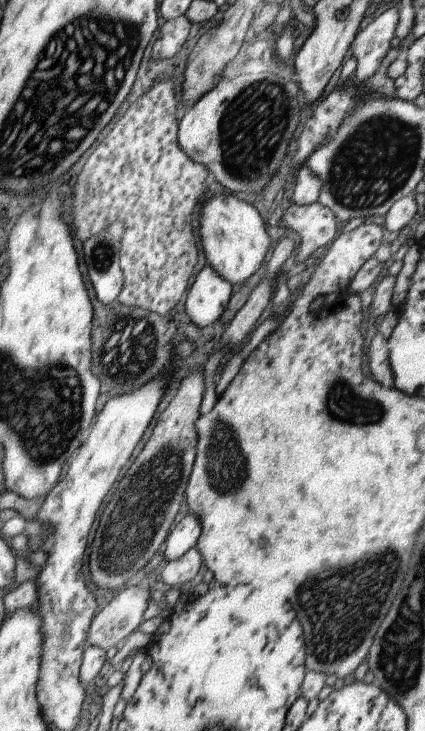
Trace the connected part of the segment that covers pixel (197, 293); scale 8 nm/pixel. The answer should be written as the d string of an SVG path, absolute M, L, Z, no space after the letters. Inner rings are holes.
M202 263L186 300L189 318L199 326L208 327L225 312L234 292L235 286L230 280L221 276L211 265Z

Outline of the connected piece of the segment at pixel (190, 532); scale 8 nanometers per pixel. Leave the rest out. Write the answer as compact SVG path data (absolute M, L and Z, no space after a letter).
M187 514L176 524L175 530L167 539L167 548L164 550L167 562L179 560L189 549L197 547L201 535L202 524L199 517Z

